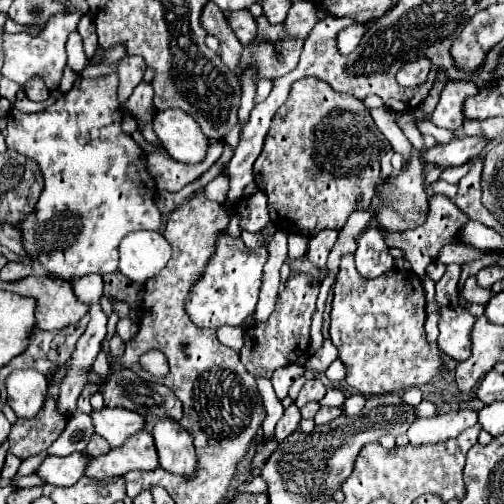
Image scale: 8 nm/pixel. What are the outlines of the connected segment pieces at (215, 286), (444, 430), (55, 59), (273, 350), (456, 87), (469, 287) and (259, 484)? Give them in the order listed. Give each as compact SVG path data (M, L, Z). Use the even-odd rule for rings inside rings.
M228 232L218 236L216 252L210 256L202 278L190 288L190 298L186 298L186 312L198 328L220 328L220 326L242 326L244 320L254 314L262 266L268 260L268 250L248 248L242 238L232 238Z
M460 410L450 414L440 414L434 418L418 418L408 430L408 440L412 446L422 444L436 444L448 438L456 438L466 428L478 422L478 412L474 410Z
M70 10L68 14L56 14L54 18L50 18L44 26L44 32L40 32L36 38L28 36L28 34L8 34L4 32L4 66L2 66L2 76L8 80L14 80L18 84L24 84L28 78L32 76L42 76L46 80L48 90L56 90L66 66L66 40L68 34L72 30L76 30L78 20L80 20L80 12L78 10Z
M296 274L288 280L286 288L278 296L276 310L266 322L258 322L244 332L244 348L240 360L252 376L272 378L276 368L296 362L298 356L308 354L310 346L310 318L318 298L320 280L308 274Z
M448 82L442 90L436 110L432 114L428 114L428 118L438 128L458 132L462 128L462 120L464 120L462 106L464 106L466 98L474 96L476 92L478 92L478 88L474 86L474 82Z
M470 276L470 278L466 280L466 284L464 284L462 296L464 296L468 302L476 302L476 304L480 302L480 304L486 304L486 302L490 300L492 292L490 292L488 288L482 288L482 286L478 286L478 282L476 282L476 276Z
M261 476L255 477L250 483L243 483L237 487L236 494L240 493L267 493L267 484Z

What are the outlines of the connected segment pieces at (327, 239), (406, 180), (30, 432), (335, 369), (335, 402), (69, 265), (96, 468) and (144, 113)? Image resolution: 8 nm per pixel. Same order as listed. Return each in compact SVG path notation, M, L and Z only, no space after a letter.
M324 228L314 238L310 238L310 248L308 248L306 256L318 270L326 268L326 258L330 254L334 242L336 242L336 236L338 236L338 232L330 230L330 228Z
M412 152L410 160L402 166L402 170L398 172L398 176L390 178L384 184L384 192L382 196L376 196L372 206L376 210L376 220L378 226L384 230L408 230L408 228L416 228L426 220L426 212L428 212L428 194L424 190L424 168L426 164L422 162L420 152Z
M46 398L42 410L30 420L18 420L10 430L10 452L20 460L34 456L42 450L48 450L58 434L66 428L68 418L60 416L56 410L56 400Z
M334 360L334 362L328 366L328 370L326 370L324 374L326 374L326 378L328 378L330 382L338 384L338 382L342 382L342 380L346 378L346 368L342 366L340 360Z
M329 389L319 403L321 406L341 407L344 401L345 396L340 390Z
M112 72L92 80L76 80L70 92L60 94L60 98L42 112L20 114L12 108L8 114L8 148L38 162L44 174L44 190L36 210L18 224L24 236L24 248L28 258L40 262L46 272L62 280L116 272L120 240L134 230L160 230L162 226L162 214L154 202L156 184L146 170L146 154L120 128L120 102L116 90L118 74Z
M148 430L132 434L122 446L110 448L108 454L90 456L90 462L86 464L86 476L92 480L104 480L112 476L122 476L136 468L140 470L158 468L154 438Z
M140 82L132 96L122 104L124 110L128 110L130 116L136 118L138 122L138 130L142 130L156 114L154 110L154 104L152 104L152 98L154 98L154 90L152 90L152 84L146 84L146 82Z

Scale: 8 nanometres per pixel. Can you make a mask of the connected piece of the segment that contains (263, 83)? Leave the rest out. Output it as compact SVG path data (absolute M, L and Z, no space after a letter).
M258 80L258 82L256 82L256 98L254 98L254 102L256 102L256 104L258 104L258 102L264 102L264 100L268 98L270 90L272 90L272 82L270 82L270 80Z

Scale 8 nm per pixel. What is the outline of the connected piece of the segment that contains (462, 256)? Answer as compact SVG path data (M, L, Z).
M450 244L450 246L442 246L442 250L438 252L436 262L442 264L466 264L472 260L478 260L484 252L476 250L476 248L468 248L464 244Z

